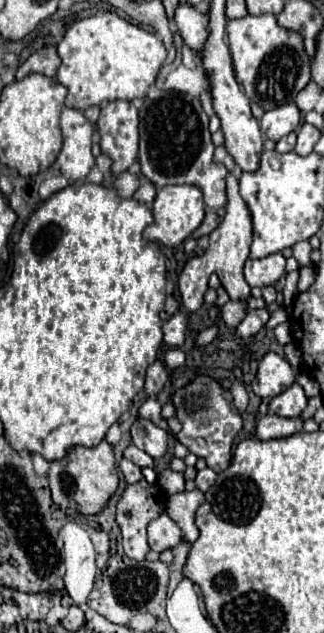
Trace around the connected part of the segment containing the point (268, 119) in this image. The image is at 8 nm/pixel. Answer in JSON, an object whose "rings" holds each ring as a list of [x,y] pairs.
{"rings":[[[288,103],[288,105],[276,107],[274,111],[266,111],[260,121],[260,129],[272,141],[282,139],[290,131],[294,131],[298,125],[300,125],[300,109],[296,103]]]}

